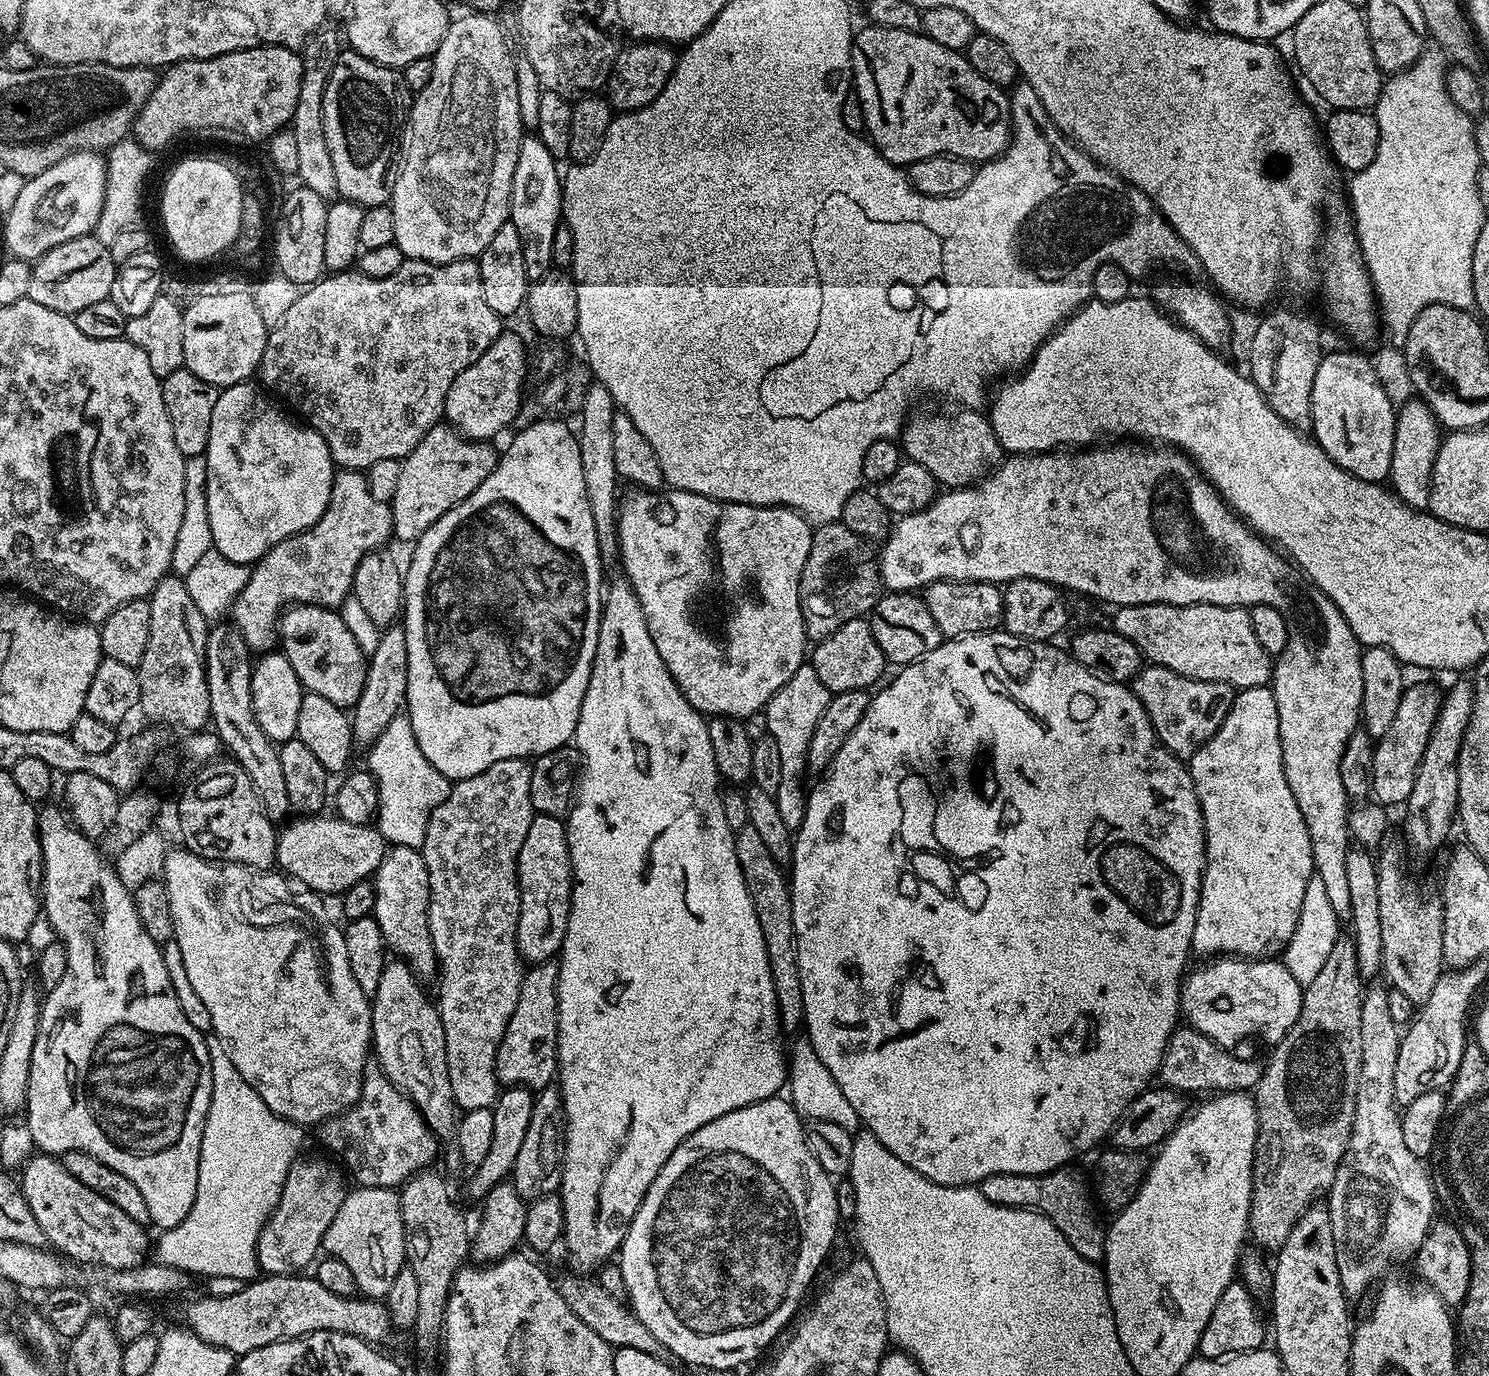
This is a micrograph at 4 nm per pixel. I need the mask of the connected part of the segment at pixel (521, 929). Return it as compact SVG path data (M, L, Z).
M533 815L526 842L518 850L516 881L520 884L520 913L516 948L532 964L553 959L564 945L572 901L572 863L568 853L568 830L564 820Z

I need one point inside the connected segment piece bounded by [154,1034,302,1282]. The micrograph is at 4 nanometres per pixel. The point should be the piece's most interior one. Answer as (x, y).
(247, 1150)

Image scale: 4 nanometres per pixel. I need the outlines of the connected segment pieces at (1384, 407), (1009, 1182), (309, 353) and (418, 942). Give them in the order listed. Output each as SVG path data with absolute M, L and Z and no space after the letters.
M1356 352L1321 355L1312 387L1311 435L1320 449L1342 470L1371 484L1387 481L1391 474L1391 454L1397 409L1380 385L1377 365Z
M1071 1167L1055 1168L1052 1172L1043 1172L1037 1176L1026 1174L998 1174L979 1181L980 1193L990 1202L1007 1208L1030 1208L1034 1212L1041 1212L1054 1226L1058 1226L1060 1233L1074 1246L1082 1258L1093 1262L1104 1259L1105 1225L1100 1225L1096 1217L1097 1201L1094 1199L1090 1180L1080 1172L1071 1172Z
M405 259L404 264L398 266L394 274L390 274L390 278L377 280L363 276L359 270L332 272L316 283L307 285L301 291L298 302L294 302L294 306L290 306L289 312L283 316L282 322L278 322L269 331L266 350L260 359L258 376L264 379L263 387L273 388L293 408L291 411L297 417L305 416L300 418L303 418L307 427L313 428L326 442L332 455L333 465L344 470L367 470L374 466L374 462L401 461L412 453L414 446L418 446L418 442L422 442L426 433L441 419L444 399L454 378L458 378L462 370L469 368L490 344L498 339L502 331L500 324L502 318L494 314L494 310L490 310L489 304L486 303L486 294L482 294L482 274L479 263L475 259L455 260L449 264L431 264L421 260Z
M389 847L384 861L374 873L376 901L371 915L378 922L384 935L385 945L392 948L397 957L407 964L408 968L421 981L437 975L434 942L430 938L428 921L428 899L430 882L423 855L415 848Z

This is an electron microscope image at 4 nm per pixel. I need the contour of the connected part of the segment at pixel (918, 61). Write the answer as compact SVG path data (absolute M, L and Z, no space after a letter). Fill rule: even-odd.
M867 27L861 32L859 29L852 41L852 78L858 85L867 135L874 141L875 147L881 149L885 157L897 166L913 164L924 156L945 155L944 126L952 128L952 120L968 120L968 96L986 96L986 88L993 81L978 74L963 51L944 56L947 47L938 46L938 42L919 31ZM946 104L952 104L952 112L946 108Z

